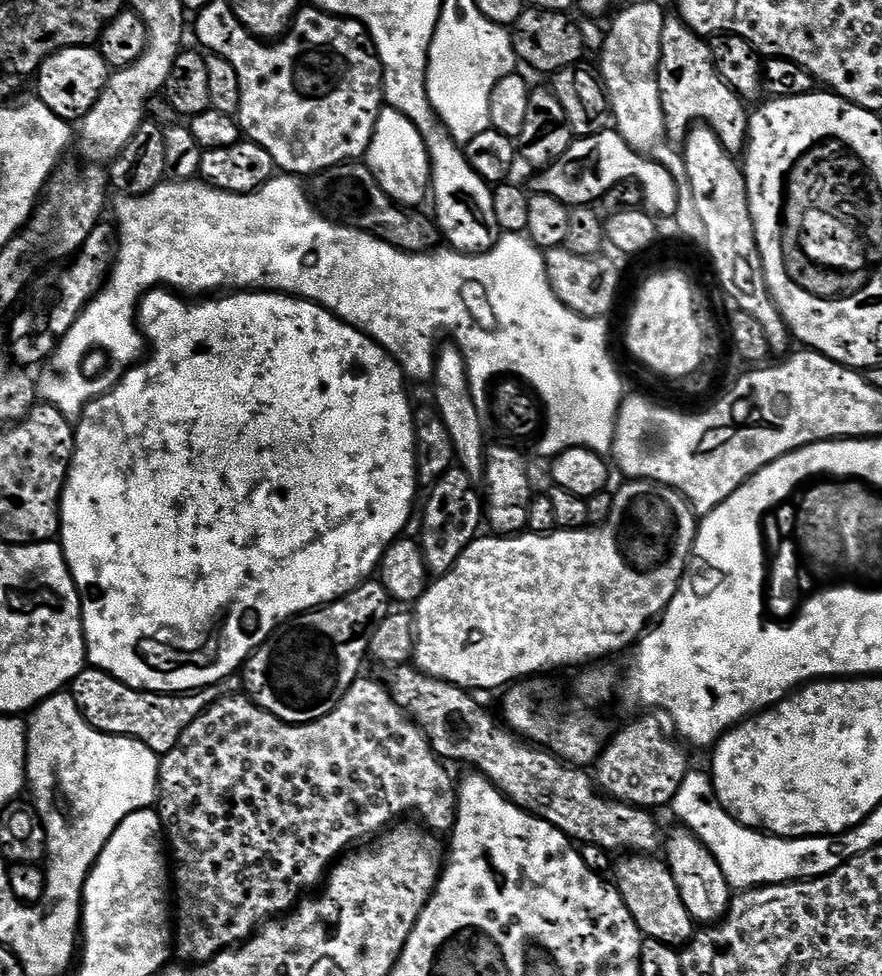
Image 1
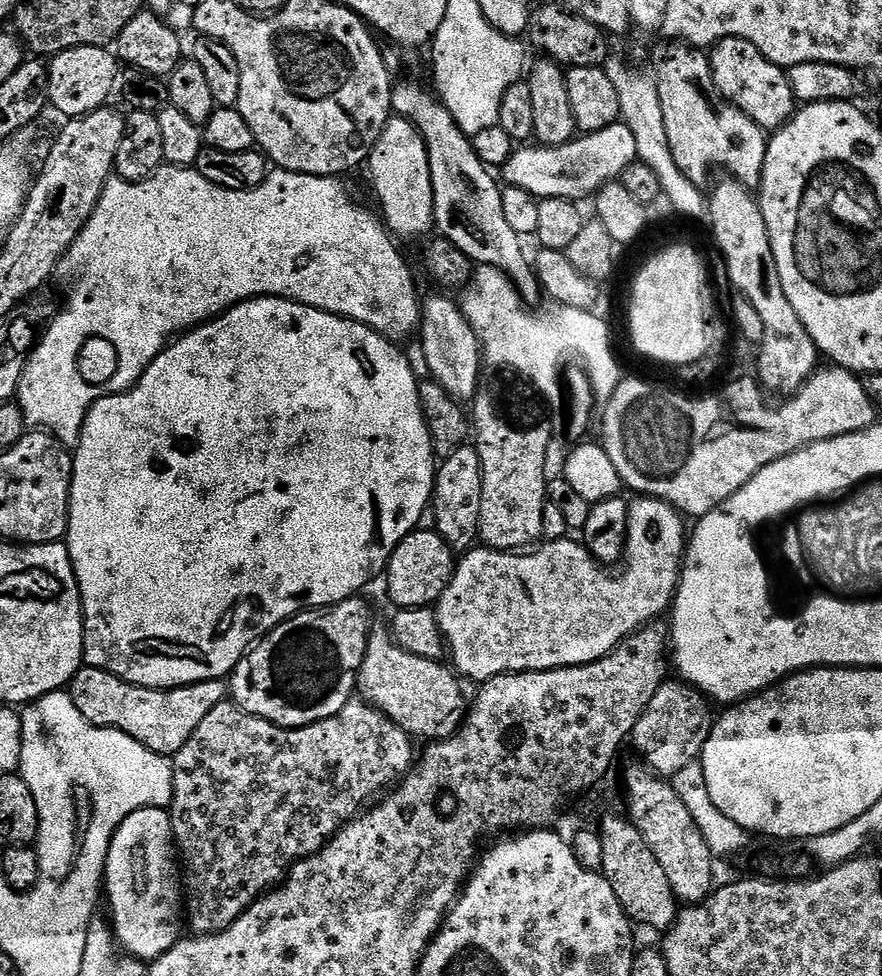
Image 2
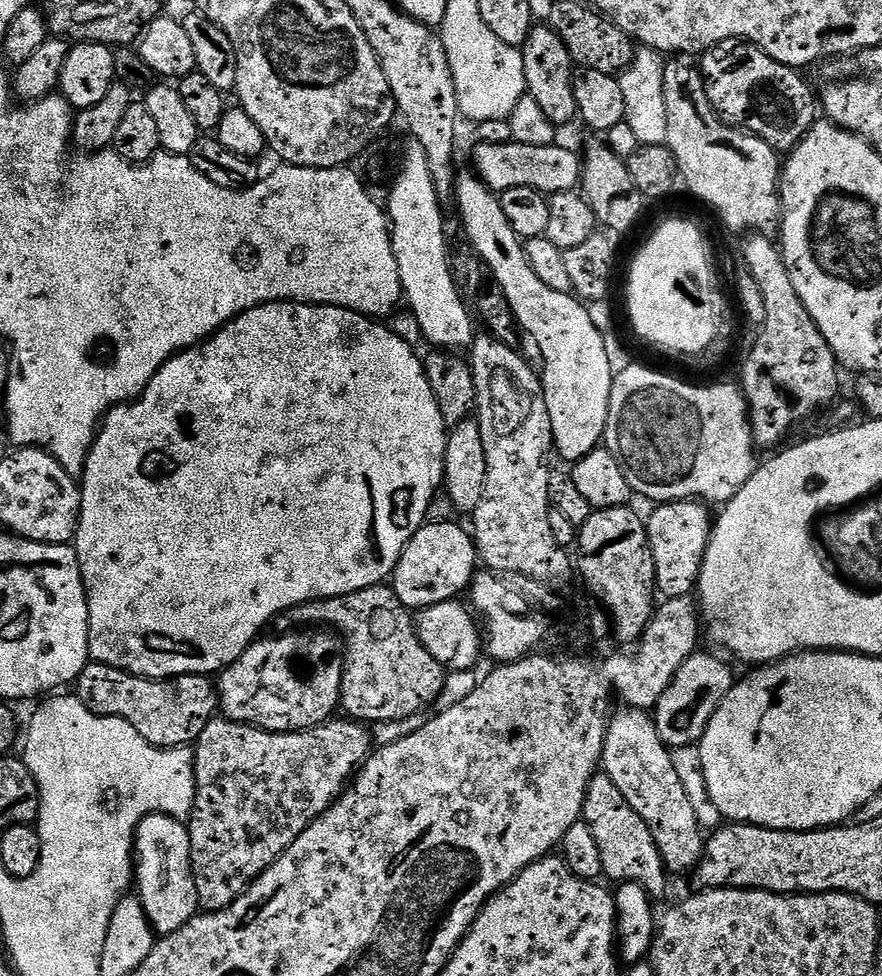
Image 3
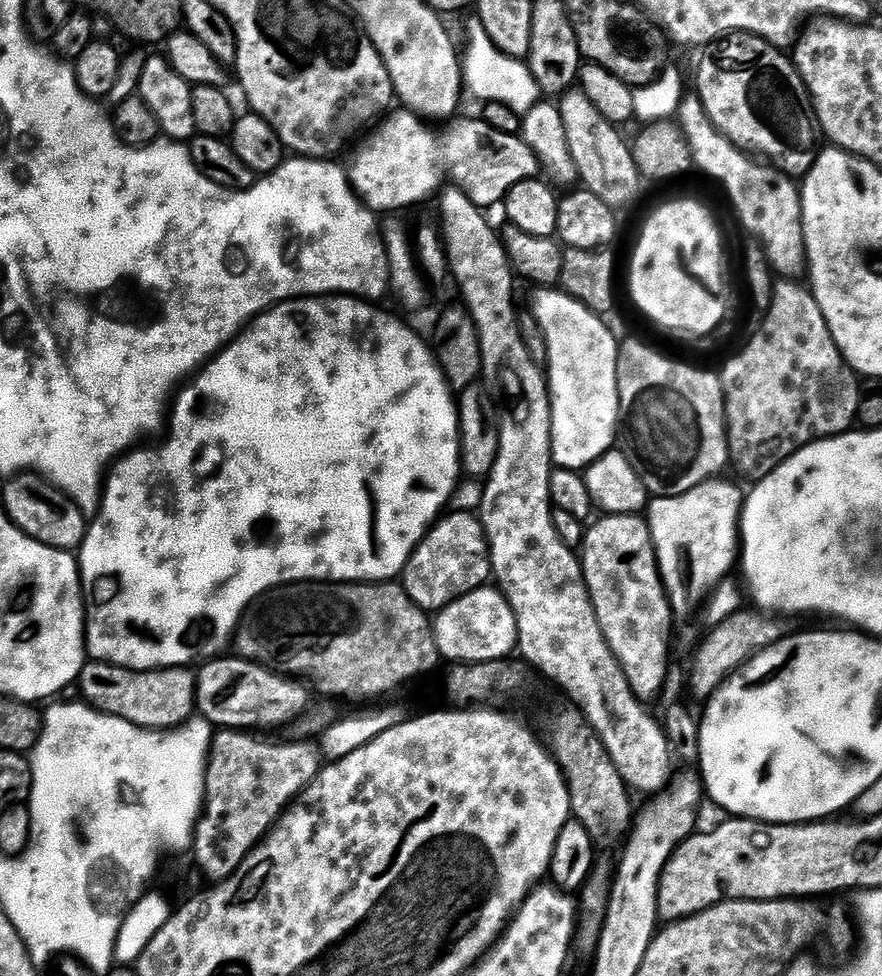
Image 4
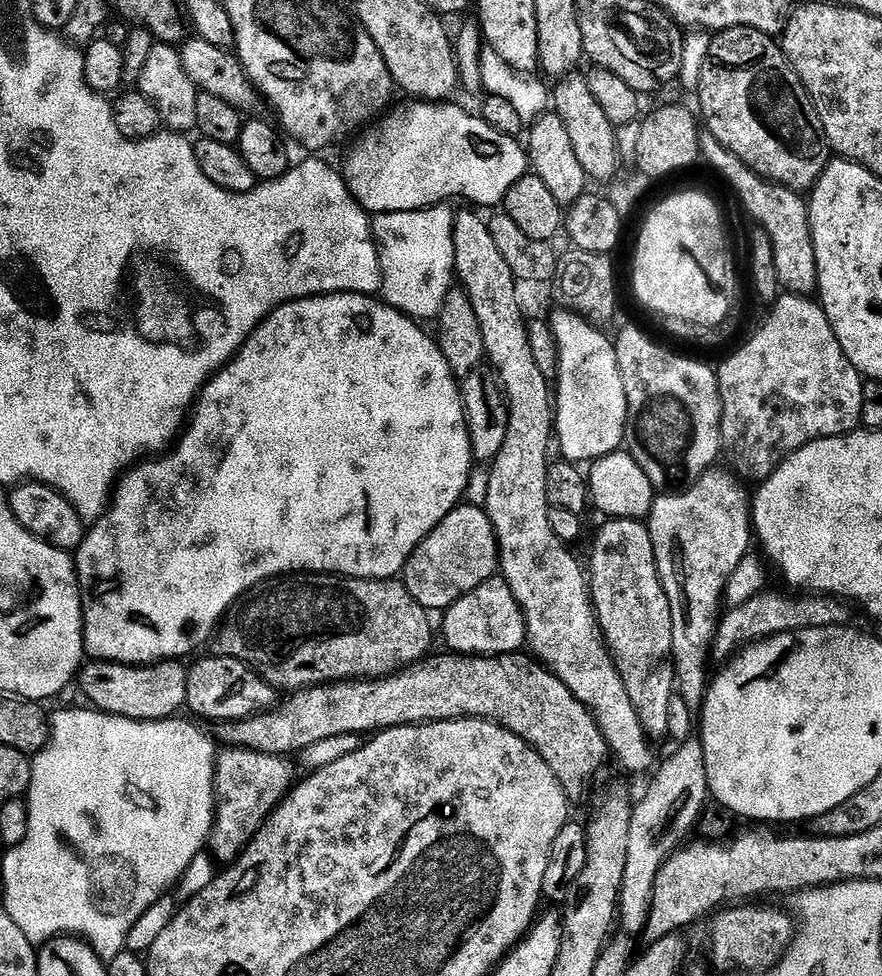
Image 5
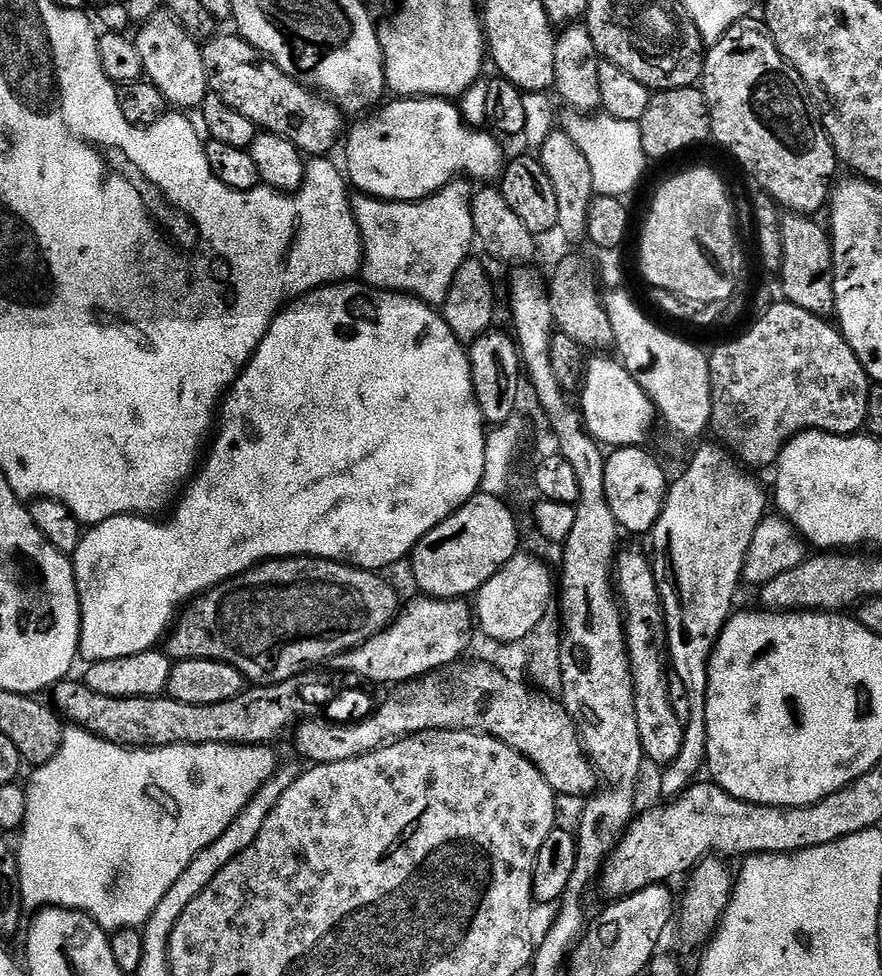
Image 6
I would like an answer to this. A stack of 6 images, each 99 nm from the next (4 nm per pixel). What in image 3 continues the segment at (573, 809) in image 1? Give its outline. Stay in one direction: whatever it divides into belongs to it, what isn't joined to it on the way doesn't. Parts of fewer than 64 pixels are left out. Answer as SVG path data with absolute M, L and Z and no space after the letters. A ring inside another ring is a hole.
M375 584L366 590L342 594L325 600L307 600L286 614L292 626L319 626L340 637L344 649L344 685L340 702L345 712L357 722L377 724L383 720L401 720L431 709L444 685L446 669L422 646L416 633L413 613L398 598L391 586Z

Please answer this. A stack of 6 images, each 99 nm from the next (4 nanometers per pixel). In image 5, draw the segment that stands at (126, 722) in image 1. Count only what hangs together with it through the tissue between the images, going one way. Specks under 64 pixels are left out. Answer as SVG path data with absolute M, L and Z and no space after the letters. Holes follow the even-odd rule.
M92 660L78 673L78 684L89 705L97 712L121 716L127 720L170 720L188 703L186 682L188 668L180 660L162 660L158 664L115 664Z

